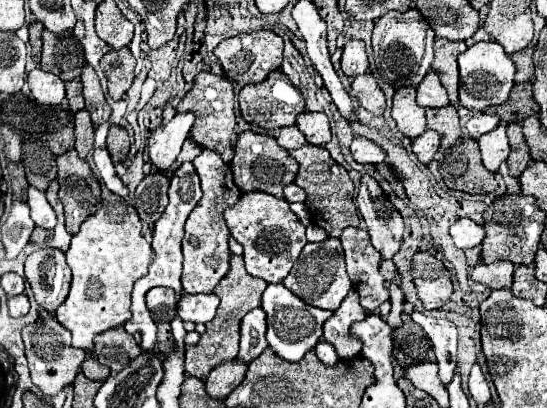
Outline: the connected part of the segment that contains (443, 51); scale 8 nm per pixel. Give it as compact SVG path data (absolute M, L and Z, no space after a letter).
M445 38L435 40L435 60L431 64L431 70L439 76L443 88L449 94L451 106L459 106L457 88L459 88L459 68L457 68L457 56L467 50L465 42L453 42Z

